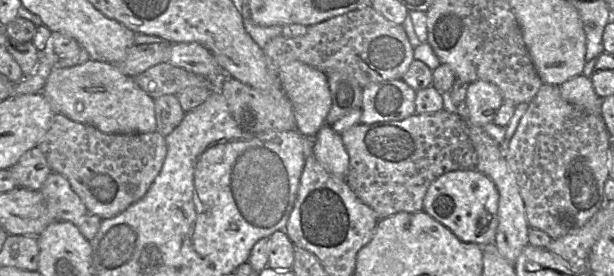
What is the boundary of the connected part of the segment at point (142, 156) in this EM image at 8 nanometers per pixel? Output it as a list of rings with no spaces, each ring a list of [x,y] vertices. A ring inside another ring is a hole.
[[[55,113],[38,147],[52,172],[63,175],[86,206],[102,220],[115,217],[145,196],[167,155],[165,137],[157,131],[136,134],[103,133],[95,127]]]

